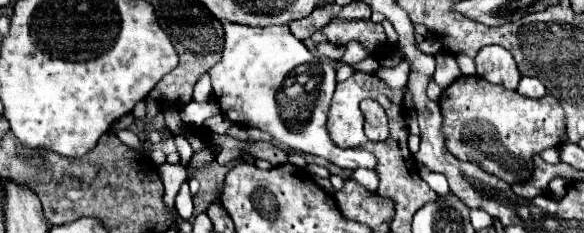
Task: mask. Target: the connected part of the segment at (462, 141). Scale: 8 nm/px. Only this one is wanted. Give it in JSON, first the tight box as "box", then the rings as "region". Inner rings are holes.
{"box":[438,76,566,186],"region":[[[460,76],[442,92],[438,104],[444,116],[444,138],[448,152],[458,160],[478,164],[482,170],[500,170],[500,180],[508,182],[510,186],[522,184],[534,174],[534,154],[566,142],[566,114],[562,104],[550,94],[534,100],[520,96],[516,90],[490,84],[480,76]]]}

